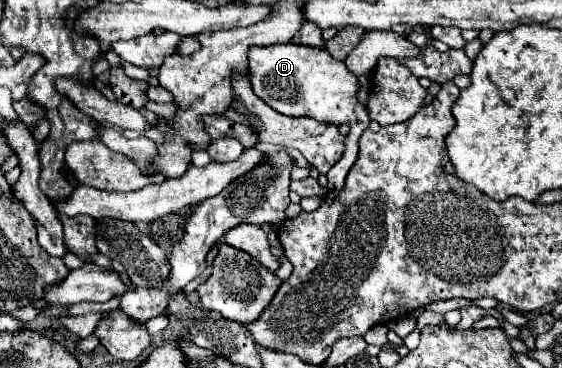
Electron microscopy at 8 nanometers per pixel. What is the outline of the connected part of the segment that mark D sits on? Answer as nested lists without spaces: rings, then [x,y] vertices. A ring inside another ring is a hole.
[[[268,45],[268,47],[250,47],[248,51],[248,61],[250,61],[250,83],[254,93],[272,109],[276,109],[282,115],[290,117],[312,117],[316,121],[324,123],[334,123],[350,125],[348,133],[348,145],[342,155],[342,167],[332,167],[328,171],[328,191],[340,189],[346,181],[346,175],[350,167],[354,165],[358,157],[358,139],[364,129],[368,129],[370,117],[366,113],[366,107],[362,107],[356,101],[358,93],[358,79],[348,71],[348,67],[342,61],[332,59],[326,49],[318,47],[308,47],[308,45]]]

